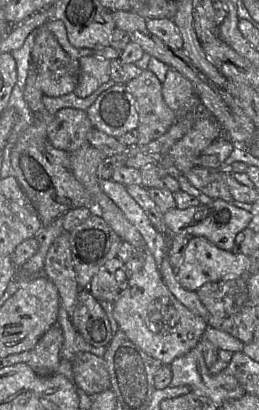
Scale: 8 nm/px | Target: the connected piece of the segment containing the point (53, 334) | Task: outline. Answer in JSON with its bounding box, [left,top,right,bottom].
[25,324,64,376]

